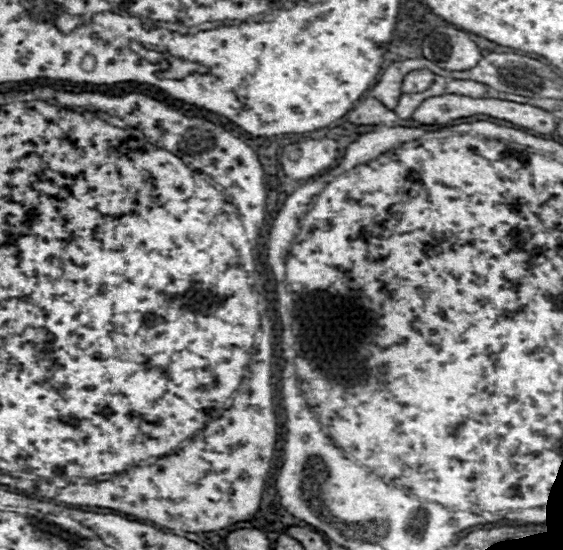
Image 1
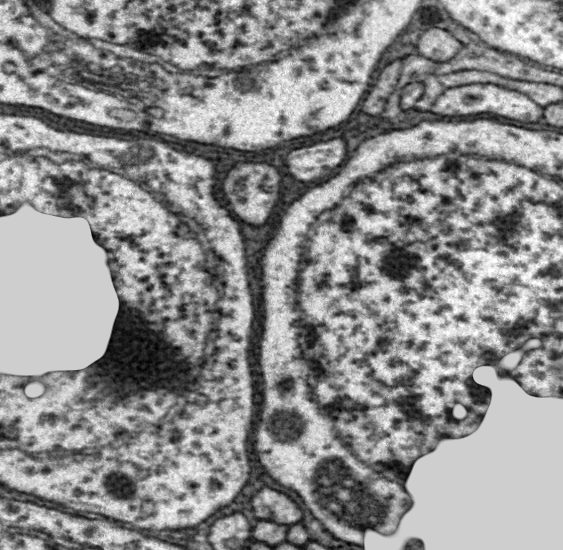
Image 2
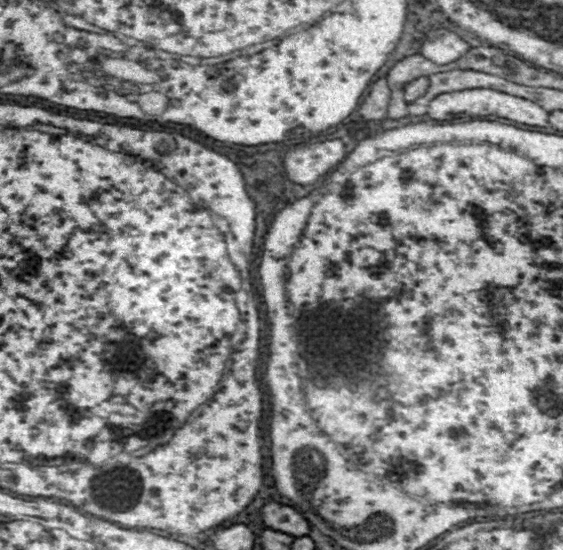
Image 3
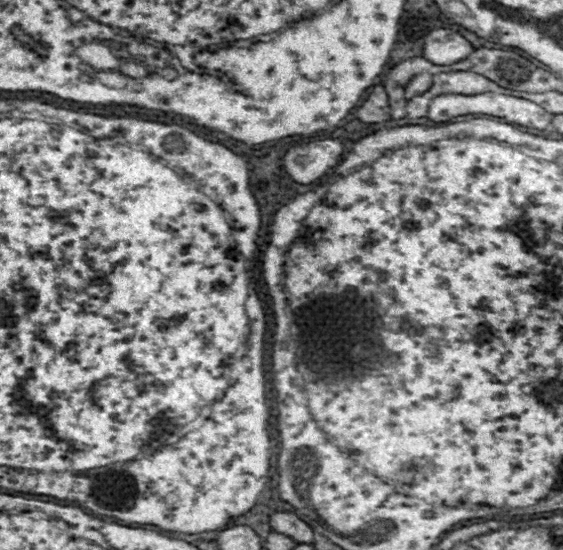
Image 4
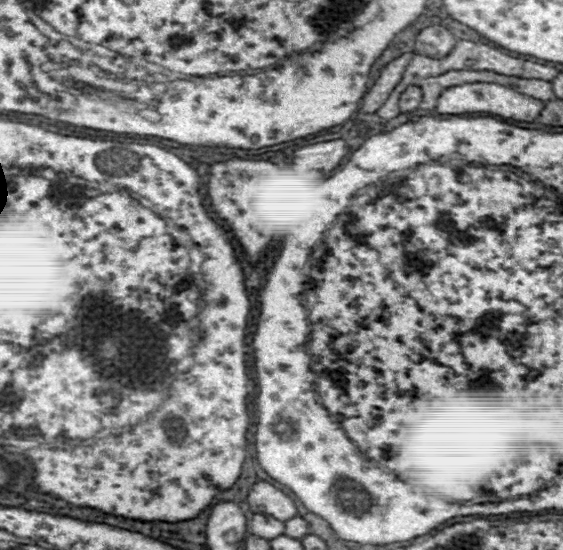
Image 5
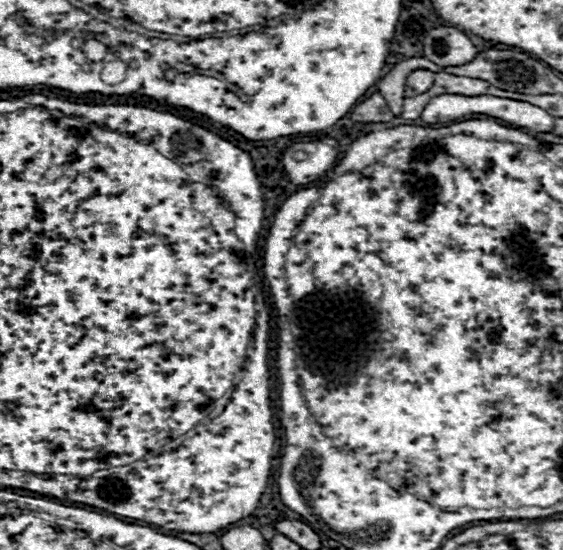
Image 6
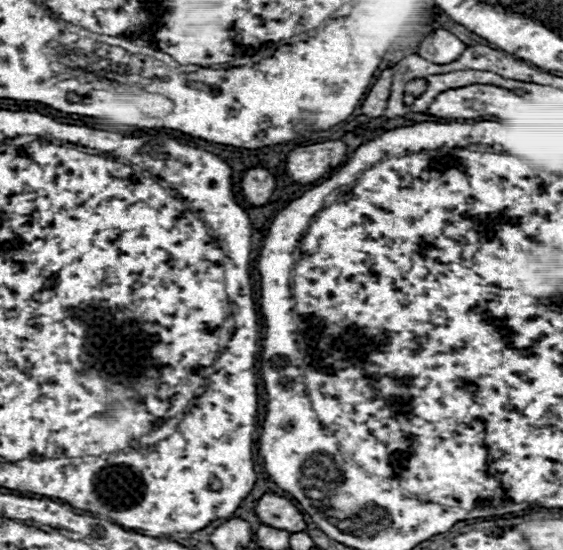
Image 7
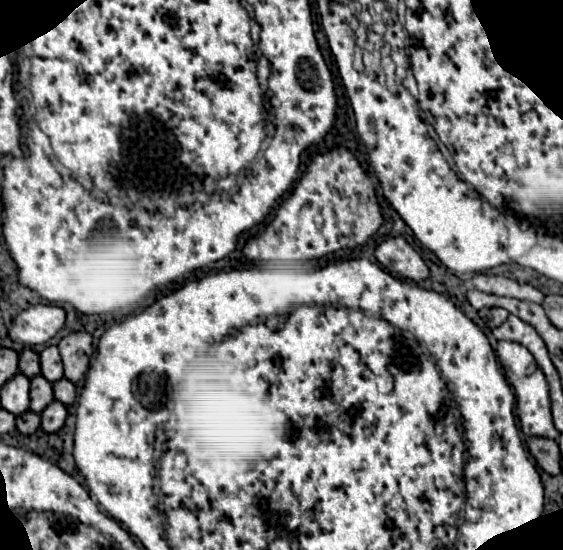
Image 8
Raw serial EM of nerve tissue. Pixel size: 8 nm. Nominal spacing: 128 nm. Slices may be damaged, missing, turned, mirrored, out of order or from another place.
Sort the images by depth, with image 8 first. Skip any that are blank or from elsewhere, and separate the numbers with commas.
8, 5, 2, 7, 3, 4, 6, 1

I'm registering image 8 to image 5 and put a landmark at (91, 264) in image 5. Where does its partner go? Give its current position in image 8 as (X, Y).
(210, 98)

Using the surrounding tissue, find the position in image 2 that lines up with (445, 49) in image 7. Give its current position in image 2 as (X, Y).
(445, 49)

